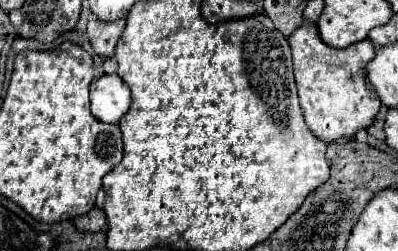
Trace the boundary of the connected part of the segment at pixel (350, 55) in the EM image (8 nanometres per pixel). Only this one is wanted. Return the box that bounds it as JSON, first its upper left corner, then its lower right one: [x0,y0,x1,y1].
[289,20,381,142]

